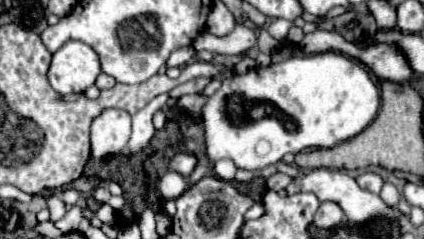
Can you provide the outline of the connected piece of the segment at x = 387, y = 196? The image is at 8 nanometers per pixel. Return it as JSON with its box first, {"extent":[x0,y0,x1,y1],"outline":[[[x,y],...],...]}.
{"extent":[380,183,400,207],"outline":[[[386,183],[380,191],[380,197],[390,205],[390,207],[396,207],[398,201],[400,201],[400,191],[392,185],[392,183]]]}

